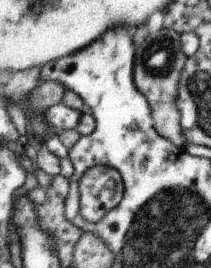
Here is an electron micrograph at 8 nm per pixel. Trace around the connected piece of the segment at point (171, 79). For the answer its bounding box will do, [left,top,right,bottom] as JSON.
[132,27,187,147]

